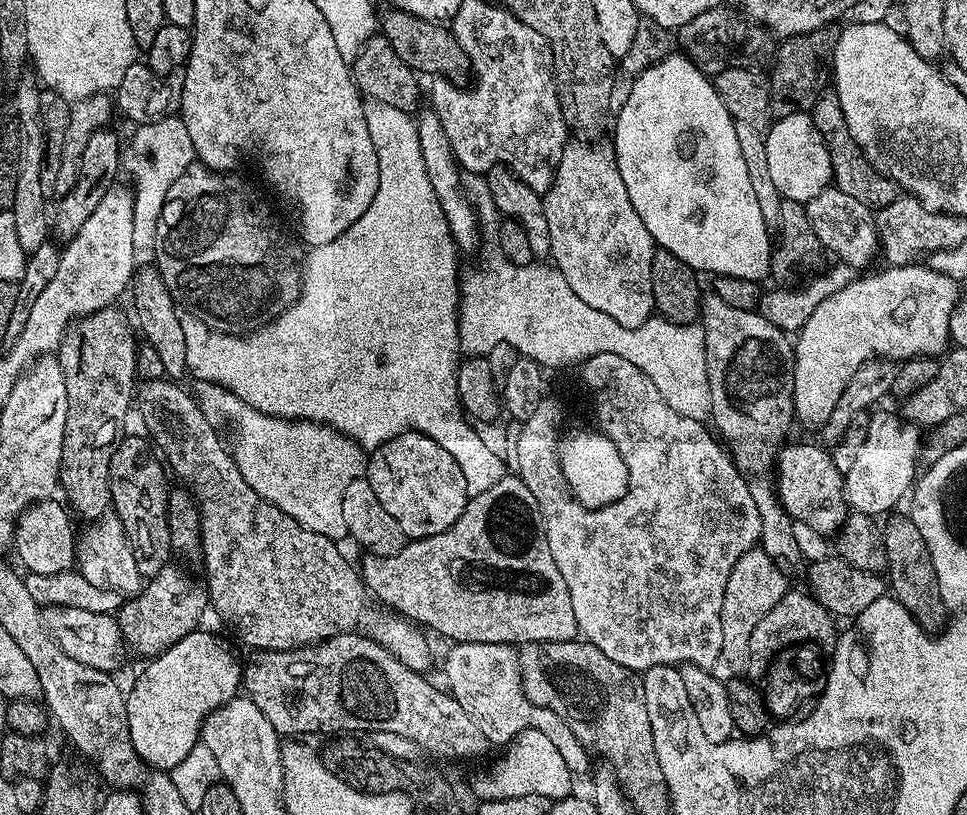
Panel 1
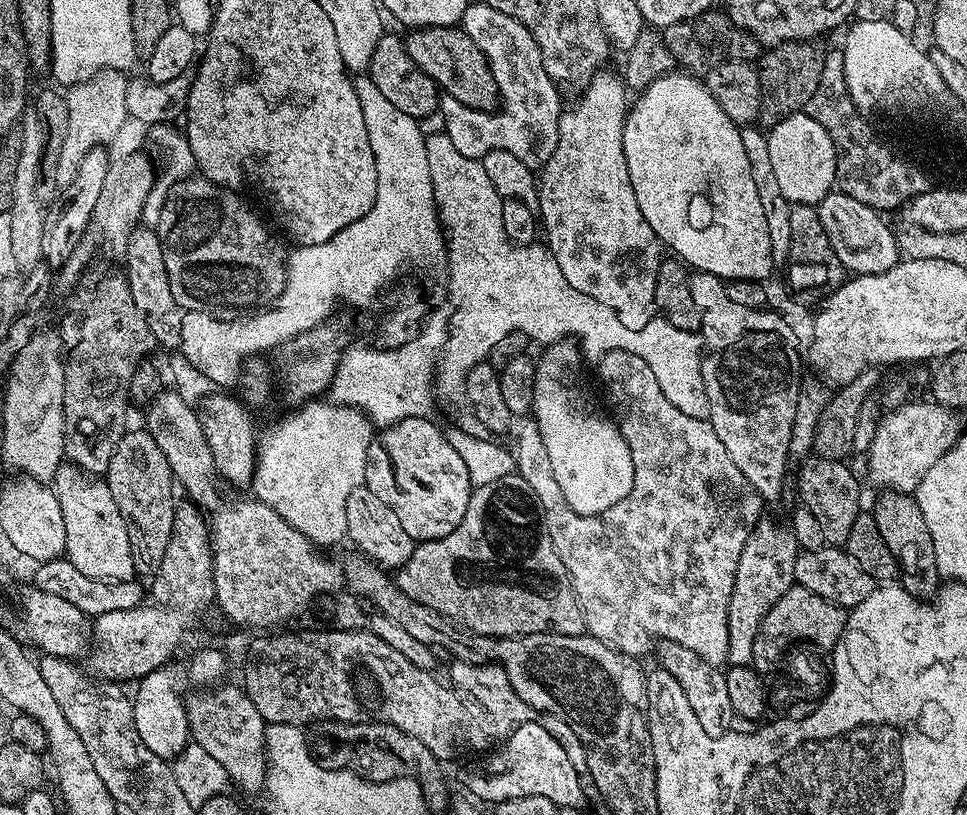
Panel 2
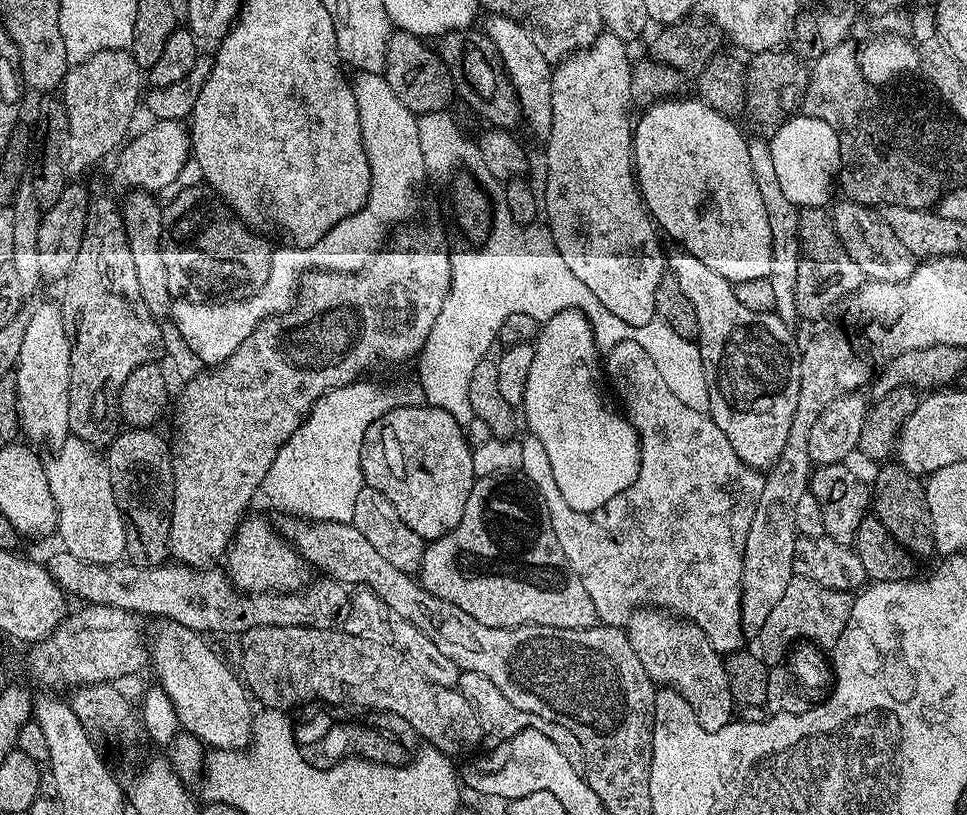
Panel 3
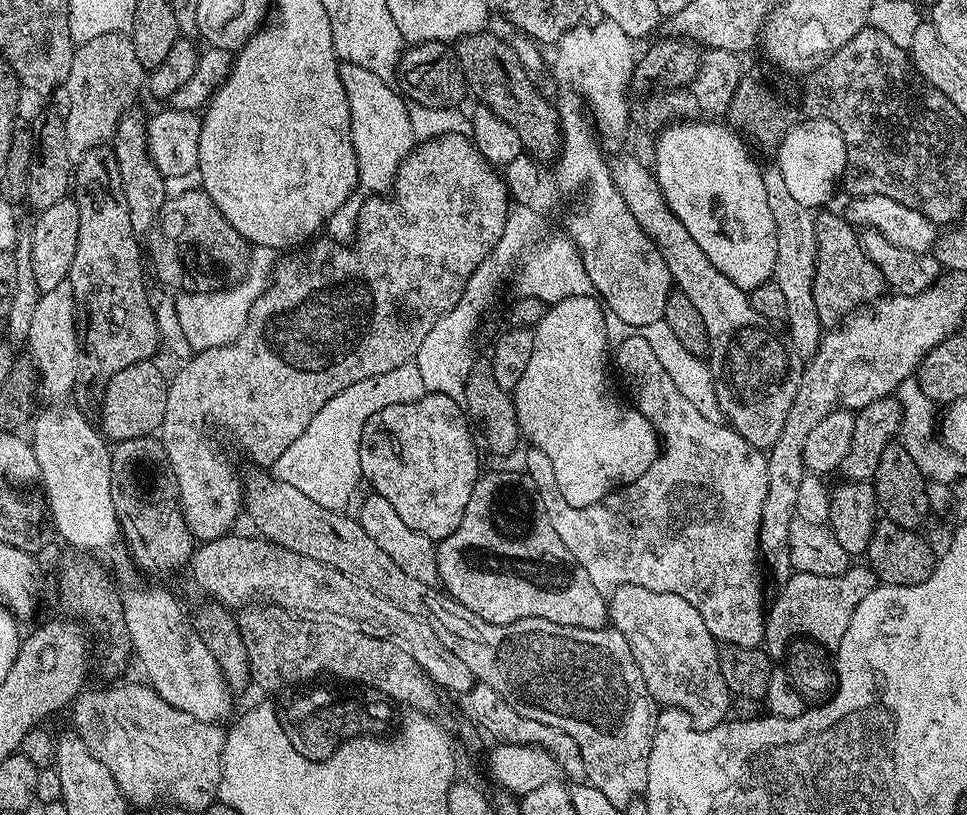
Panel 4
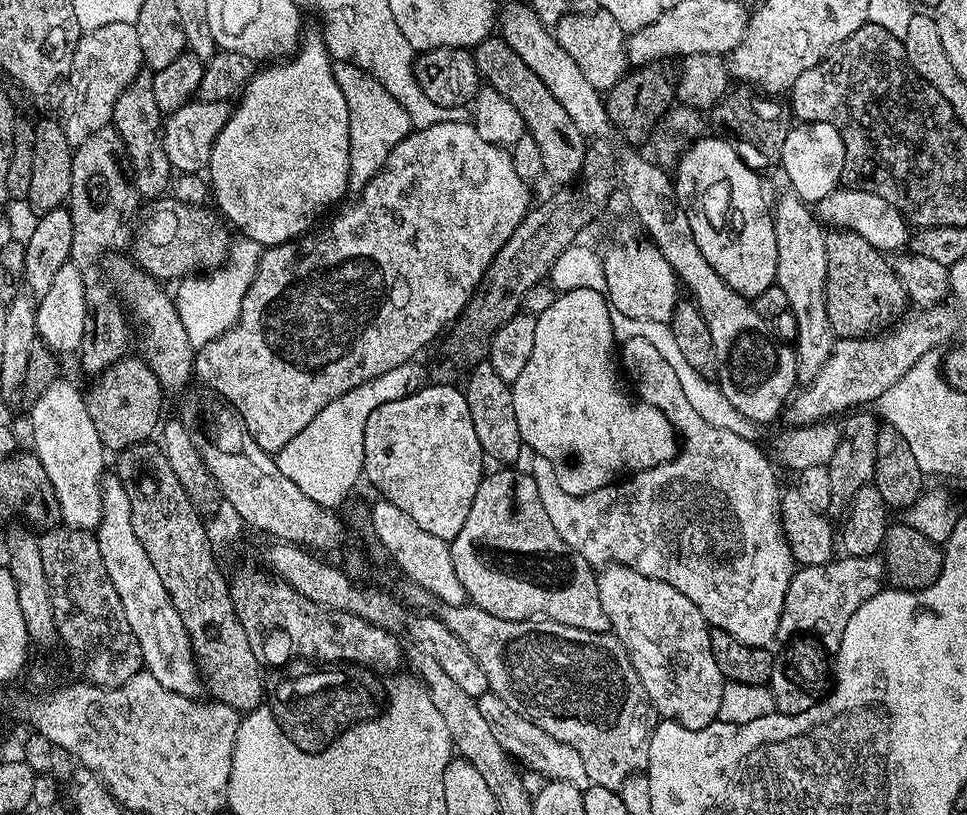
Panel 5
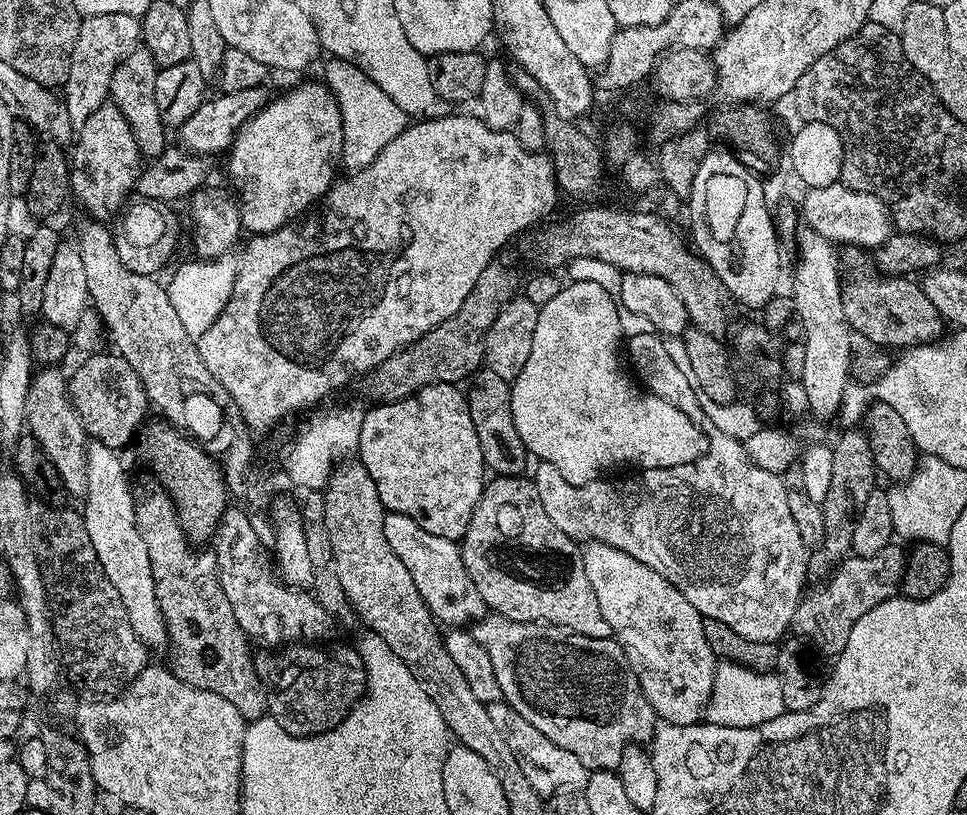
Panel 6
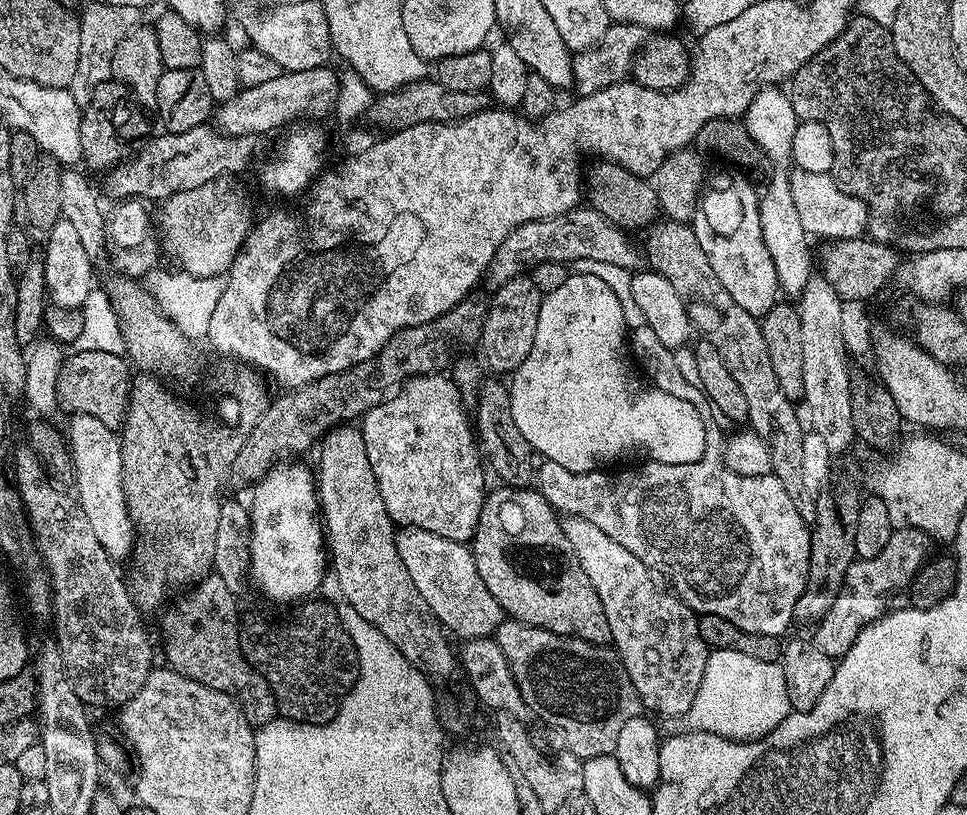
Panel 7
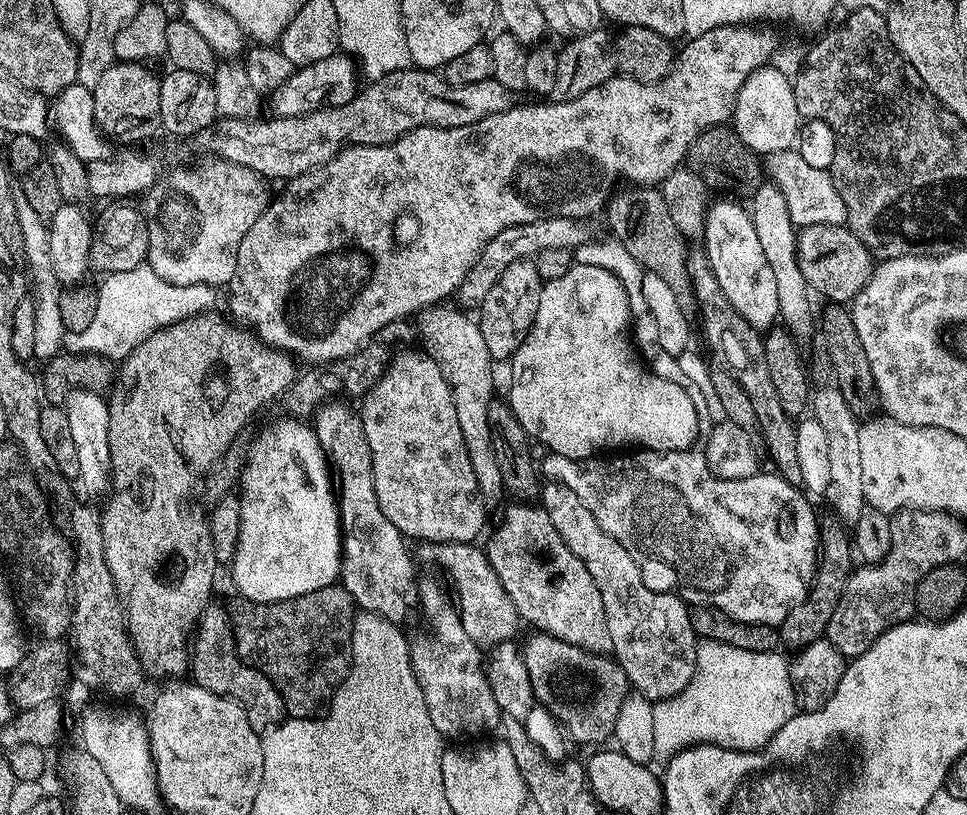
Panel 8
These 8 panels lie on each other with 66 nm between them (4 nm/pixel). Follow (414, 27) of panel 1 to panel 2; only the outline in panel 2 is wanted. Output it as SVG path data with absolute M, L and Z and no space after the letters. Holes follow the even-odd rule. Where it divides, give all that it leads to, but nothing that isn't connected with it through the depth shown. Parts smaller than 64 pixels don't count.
M463 27L413 28L403 37L403 42L410 58L435 81L443 95L458 98L458 102L483 112L497 107L498 93L488 59L482 54L482 50L478 50L478 46L474 46L474 42L470 42Z

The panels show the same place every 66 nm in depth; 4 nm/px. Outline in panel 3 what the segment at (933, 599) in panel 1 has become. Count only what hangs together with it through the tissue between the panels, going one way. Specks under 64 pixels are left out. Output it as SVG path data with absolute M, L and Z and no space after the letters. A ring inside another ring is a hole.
M896 462L881 465L870 492L870 508L895 540L917 557L933 555L932 523L930 508L926 503L925 490L921 479L905 471Z

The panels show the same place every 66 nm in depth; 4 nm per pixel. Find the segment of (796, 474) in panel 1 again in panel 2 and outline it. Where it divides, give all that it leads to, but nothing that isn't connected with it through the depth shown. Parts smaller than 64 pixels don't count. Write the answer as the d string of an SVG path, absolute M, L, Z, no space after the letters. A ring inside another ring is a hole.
M812 454L799 465L800 473L796 476L799 503L818 518L818 526L822 526L824 542L828 546L847 545L854 518L858 518L862 511L860 484L846 465L844 460L827 460L824 456Z

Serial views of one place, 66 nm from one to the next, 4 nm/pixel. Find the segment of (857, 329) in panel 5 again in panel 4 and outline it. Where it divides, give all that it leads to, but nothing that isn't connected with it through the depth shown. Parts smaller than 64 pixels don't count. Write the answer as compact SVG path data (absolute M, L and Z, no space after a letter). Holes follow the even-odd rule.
M820 210L815 213L816 273L812 279L812 293L814 310L821 325L831 330L841 323L842 318L879 301L885 295L886 285L878 266L870 262L870 258L860 247L861 235L852 221L841 213L840 217L838 213L828 211Z

